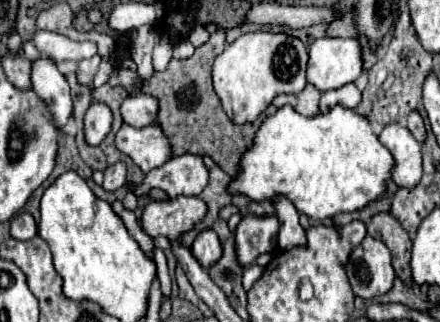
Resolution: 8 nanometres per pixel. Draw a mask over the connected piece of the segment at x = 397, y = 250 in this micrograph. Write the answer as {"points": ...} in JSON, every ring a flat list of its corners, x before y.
{"points":[[378,213,370,219,368,227,368,235,374,239,380,239,386,243,386,247,392,253,394,259,394,271,396,277,404,281,404,285,412,287,412,273,410,273,410,249,412,249,412,241,408,237,408,233,404,231,404,227,390,215,390,213]]}

